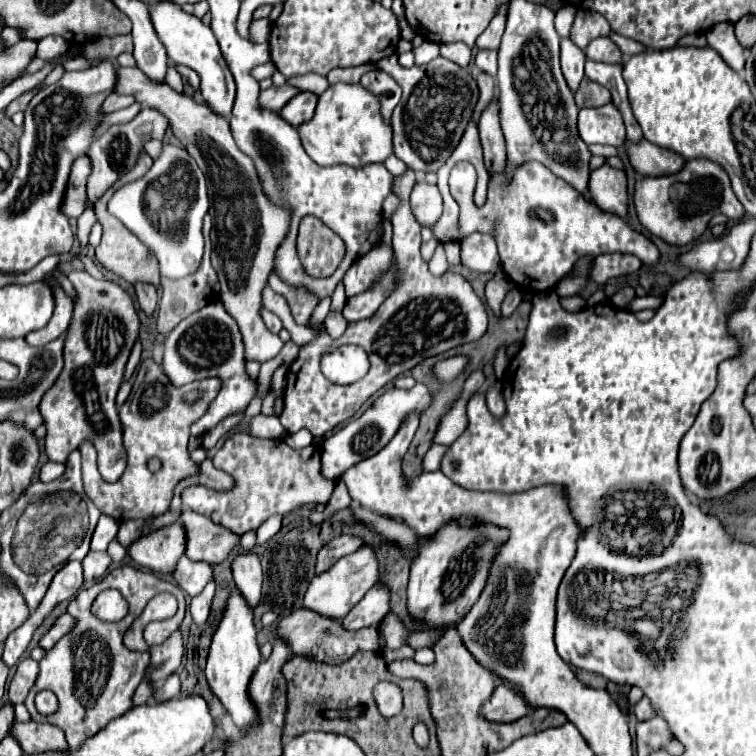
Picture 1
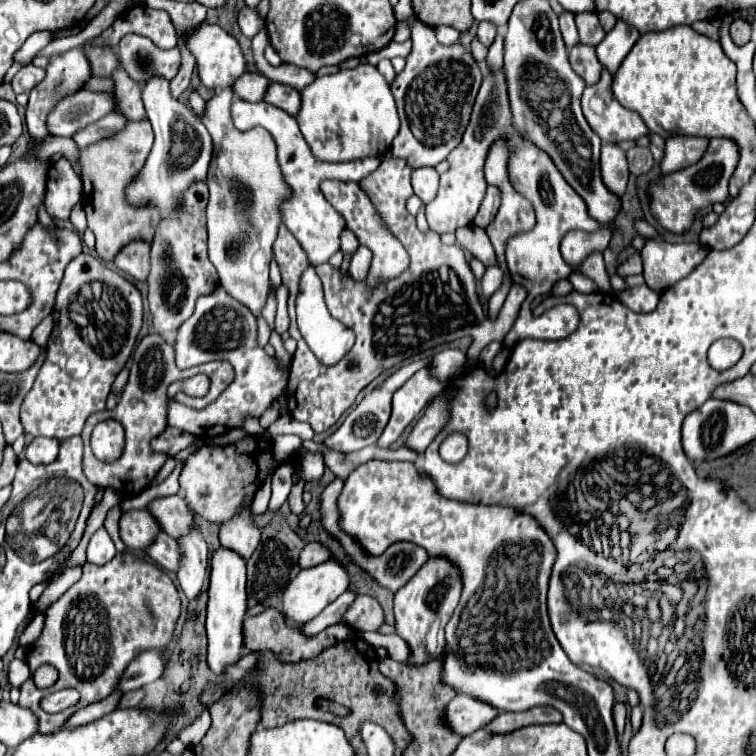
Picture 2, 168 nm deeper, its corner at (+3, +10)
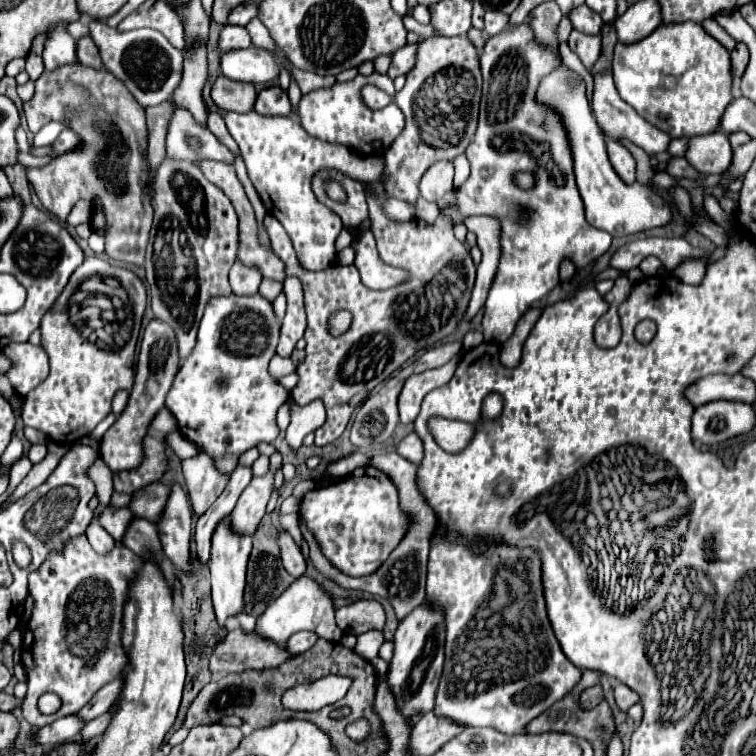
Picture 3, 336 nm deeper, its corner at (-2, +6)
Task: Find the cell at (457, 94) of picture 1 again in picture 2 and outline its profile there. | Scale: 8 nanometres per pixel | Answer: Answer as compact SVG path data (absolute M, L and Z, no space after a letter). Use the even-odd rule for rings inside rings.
M423 23L411 25L411 41L413 49L407 55L407 65L391 85L401 129L389 151L393 157L405 159L411 169L435 167L461 143L481 85L481 69L461 43L441 45L433 29Z

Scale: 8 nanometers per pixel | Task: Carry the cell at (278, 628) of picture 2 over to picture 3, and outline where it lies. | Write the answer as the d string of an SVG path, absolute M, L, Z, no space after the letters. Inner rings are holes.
M236 629L236 631L230 631L222 639L222 643L216 645L214 655L210 657L210 669L214 673L220 673L220 671L238 673L238 671L246 671L246 669L274 669L274 667L280 667L282 663L286 663L292 657L294 655L290 651L286 653L286 645L274 643L266 637L260 637L258 633L246 633L242 629Z

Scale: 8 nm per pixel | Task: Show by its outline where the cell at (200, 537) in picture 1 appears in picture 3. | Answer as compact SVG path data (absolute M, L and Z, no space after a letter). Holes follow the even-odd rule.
M152 483L146 489L134 493L134 499L130 503L130 511L140 517L140 519L148 519L148 521L160 521L164 507L168 503L168 495L170 489L162 483Z

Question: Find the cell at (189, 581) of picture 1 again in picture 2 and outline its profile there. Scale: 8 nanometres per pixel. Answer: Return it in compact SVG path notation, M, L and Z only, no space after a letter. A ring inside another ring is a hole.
M159 533L157 541L153 541L153 545L149 545L147 555L159 563L165 571L175 573L179 569L179 559L181 559L181 551L177 547L177 541L173 537L169 537L167 533Z

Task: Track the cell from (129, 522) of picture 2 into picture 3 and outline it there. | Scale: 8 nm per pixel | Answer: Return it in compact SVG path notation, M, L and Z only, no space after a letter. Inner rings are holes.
M108 507L98 517L98 523L120 543L122 537L126 535L126 529L132 523L132 519L134 519L134 513L130 509L112 509L112 507Z

